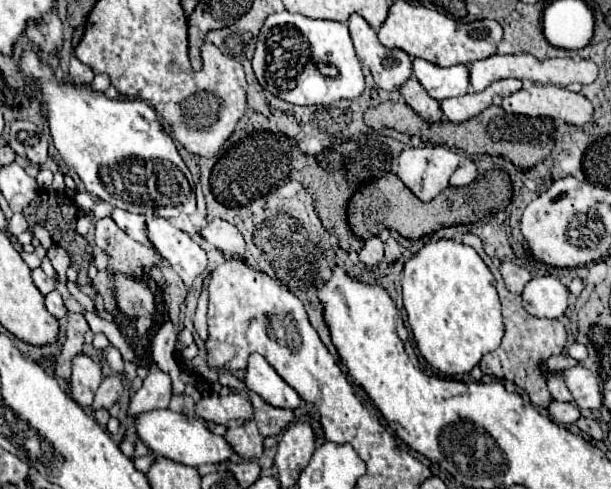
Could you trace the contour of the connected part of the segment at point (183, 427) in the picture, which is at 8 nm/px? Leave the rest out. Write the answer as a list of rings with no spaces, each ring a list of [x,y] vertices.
[[[169,409],[143,413],[137,419],[137,435],[159,457],[167,457],[171,461],[177,461],[177,463],[183,463],[183,465],[191,465],[191,467],[199,467],[199,465],[219,465],[223,461],[229,461],[235,455],[231,443],[227,443],[225,437],[213,435],[205,427],[205,423],[201,419],[187,417],[183,413],[173,413]]]

